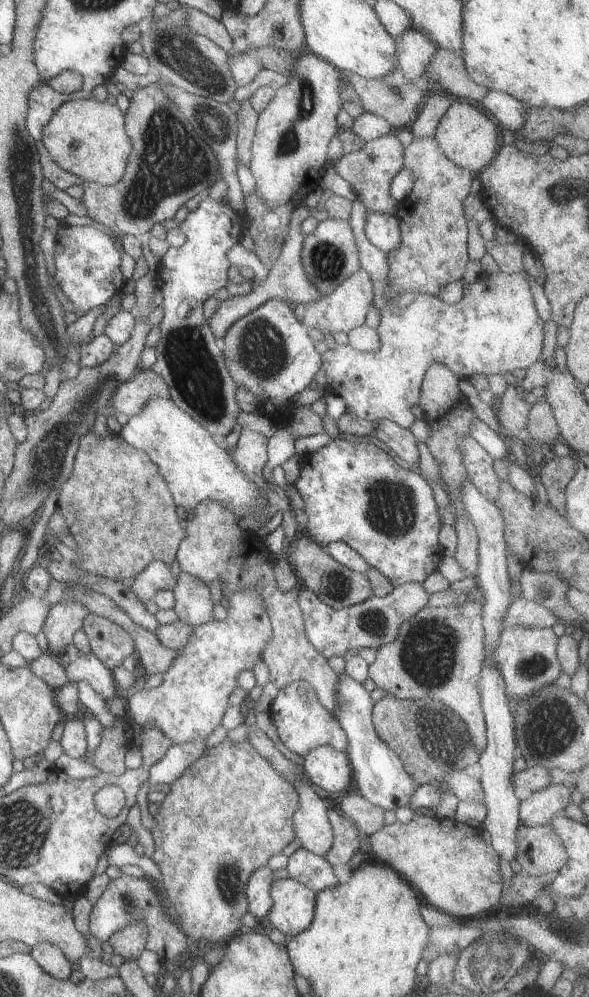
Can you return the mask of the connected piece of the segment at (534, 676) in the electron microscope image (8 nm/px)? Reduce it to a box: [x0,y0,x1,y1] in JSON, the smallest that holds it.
[491,625,562,712]

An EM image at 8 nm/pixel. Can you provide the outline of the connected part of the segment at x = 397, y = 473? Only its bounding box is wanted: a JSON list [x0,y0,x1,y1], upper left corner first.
[293,438,443,586]

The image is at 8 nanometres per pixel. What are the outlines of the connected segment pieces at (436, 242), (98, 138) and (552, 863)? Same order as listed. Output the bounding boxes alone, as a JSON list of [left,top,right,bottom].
[[387,139,476,295],[39,98,132,186],[515,824,568,877]]

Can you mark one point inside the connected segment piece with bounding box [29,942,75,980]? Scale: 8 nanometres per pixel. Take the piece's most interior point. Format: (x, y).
(50, 957)

